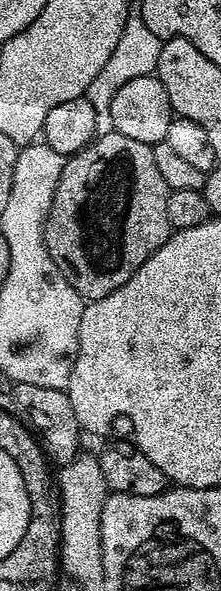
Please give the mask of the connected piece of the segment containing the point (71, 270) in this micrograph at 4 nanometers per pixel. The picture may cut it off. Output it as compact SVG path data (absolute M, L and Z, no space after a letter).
M113 130L107 135L99 135L93 143L89 143L83 151L78 151L75 155L69 156L64 165L63 173L60 174L59 184L56 185L55 195L52 197L50 212L47 214L46 221L46 245L47 251L51 254L61 273L68 279L68 284L76 289L76 293L82 295L86 301L108 297L112 289L120 289L160 245L164 245L170 240L172 228L168 221L168 197L170 196L170 186L164 181L164 177L156 170L156 161L152 161L152 146L144 141L132 141L132 137L124 137L124 133Z

